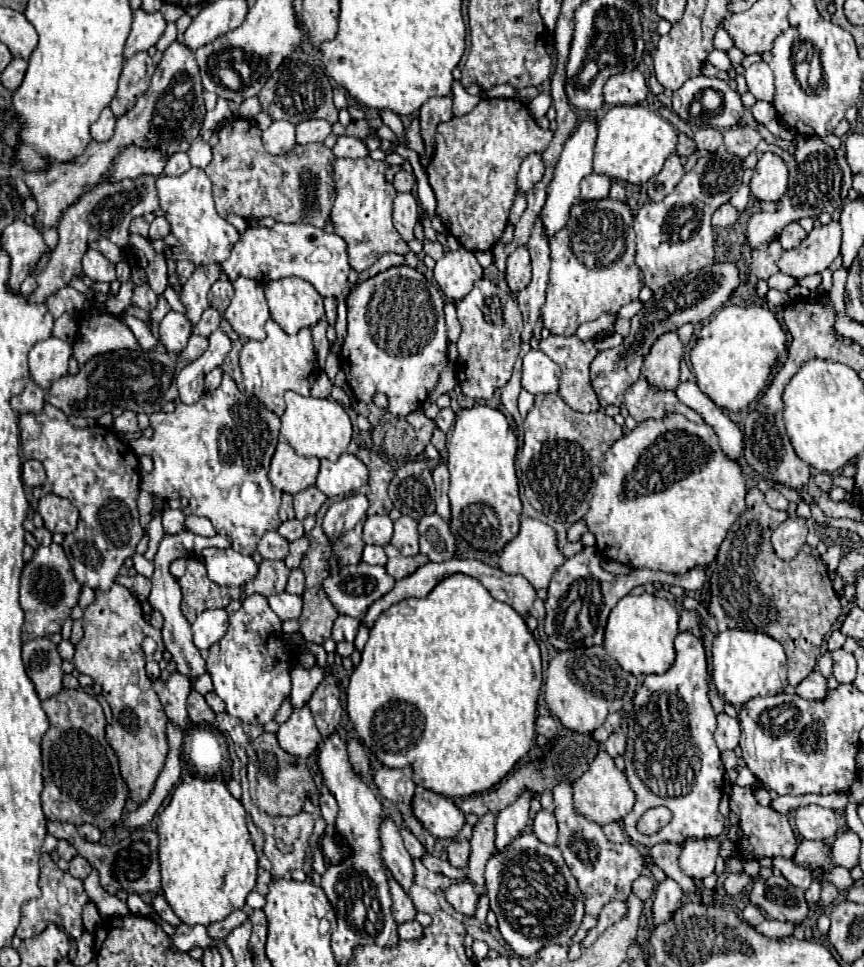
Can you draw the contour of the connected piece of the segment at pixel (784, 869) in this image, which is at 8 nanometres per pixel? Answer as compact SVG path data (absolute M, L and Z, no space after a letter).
M773 858L773 866L783 874L783 878L787 878L795 888L801 888L801 890L807 890L813 882L813 876L811 876L811 870L803 868L803 866L797 866L793 860L787 860L787 858Z

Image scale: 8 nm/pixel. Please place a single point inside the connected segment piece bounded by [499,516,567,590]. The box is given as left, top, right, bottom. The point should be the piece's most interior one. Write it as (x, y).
(534, 554)

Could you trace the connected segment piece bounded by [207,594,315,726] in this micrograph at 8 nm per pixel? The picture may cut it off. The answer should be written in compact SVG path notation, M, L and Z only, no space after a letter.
M253 594L243 600L241 610L231 614L227 634L211 646L207 658L207 670L213 678L215 694L225 702L227 714L249 722L249 724L267 724L273 720L277 708L291 692L289 668L291 662L297 658L303 666L313 666L313 654L305 652L299 642L301 634L293 634L295 638L295 652L289 656L283 640L281 640L281 620L269 608L267 598L261 594Z

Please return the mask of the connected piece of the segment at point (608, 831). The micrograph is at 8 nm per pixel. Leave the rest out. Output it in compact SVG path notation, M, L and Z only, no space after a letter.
M609 822L603 826L603 832L605 836L611 840L611 842L625 842L627 836L625 836L625 830L621 828L621 822Z

